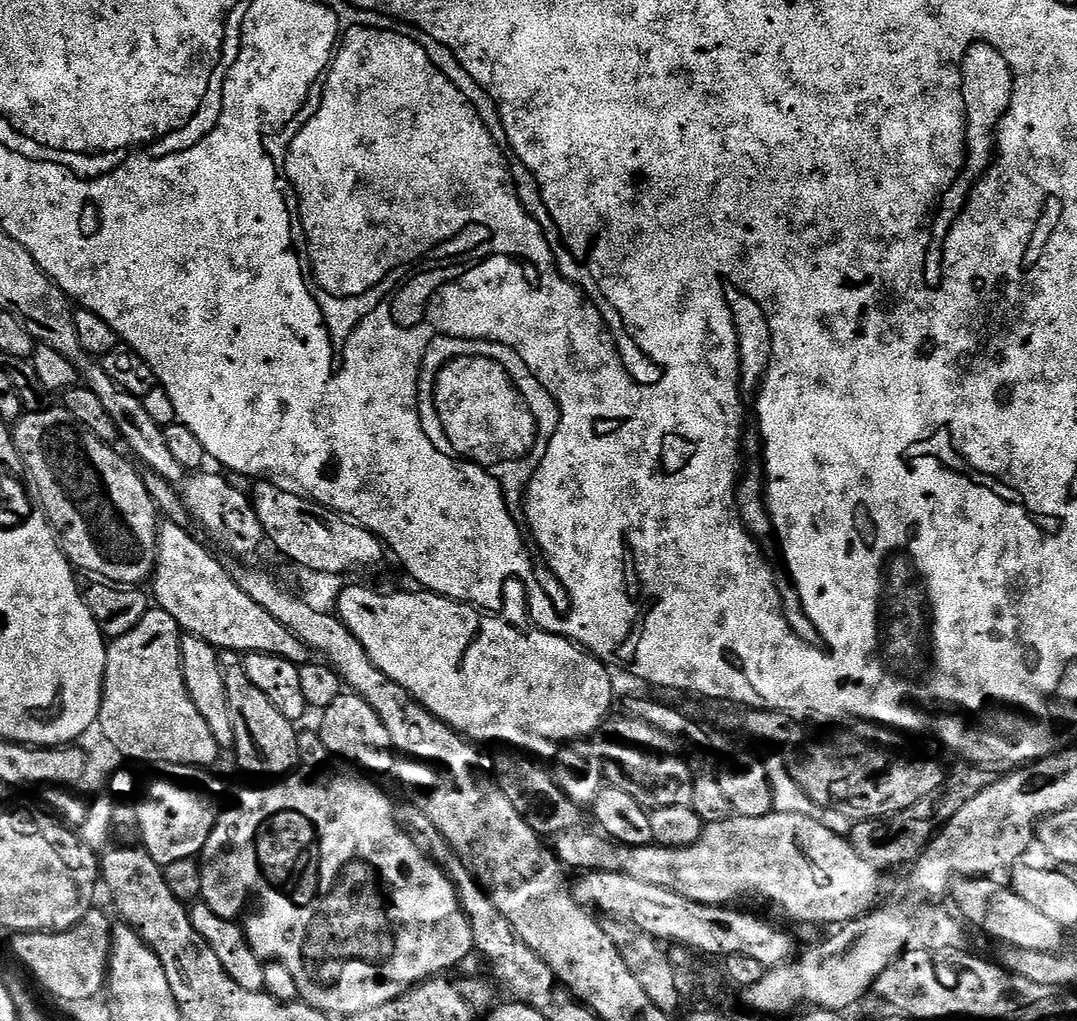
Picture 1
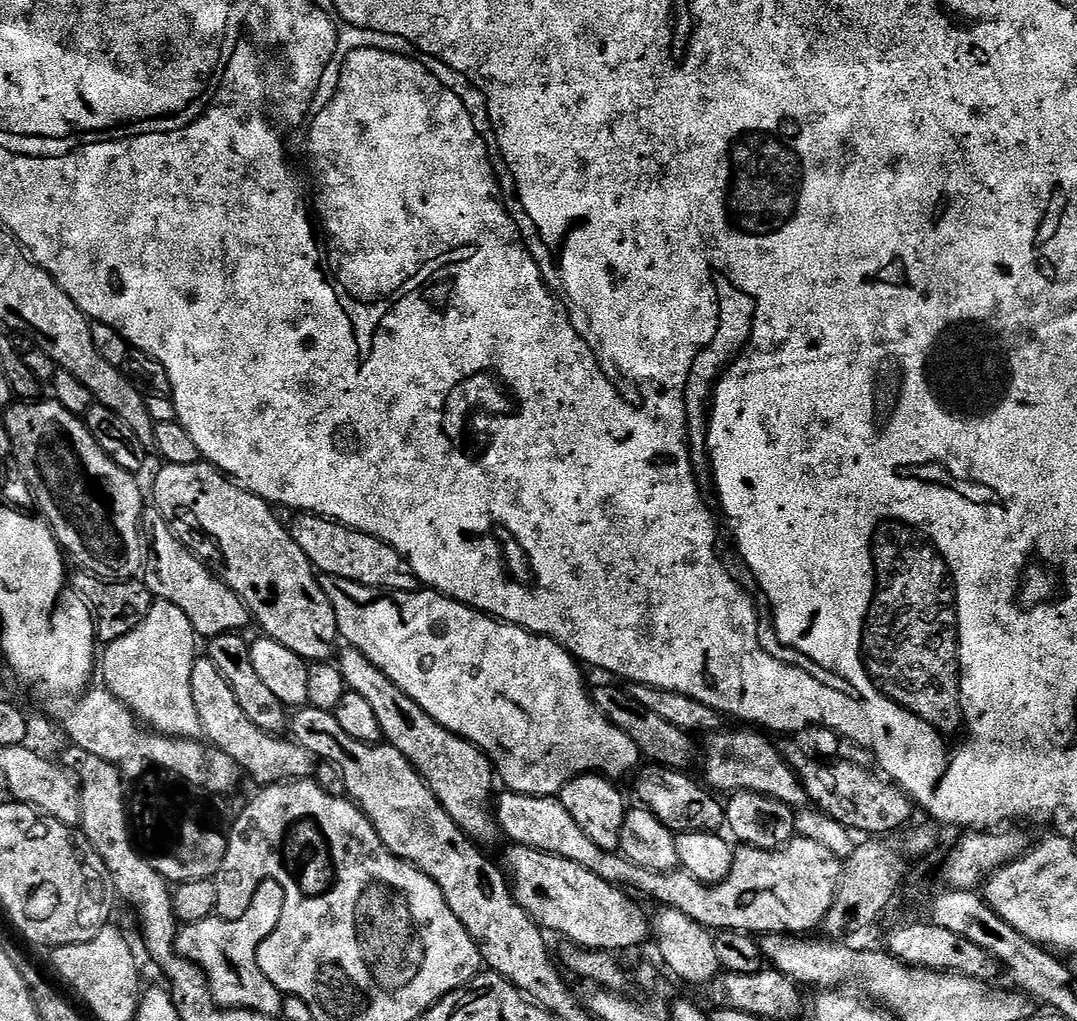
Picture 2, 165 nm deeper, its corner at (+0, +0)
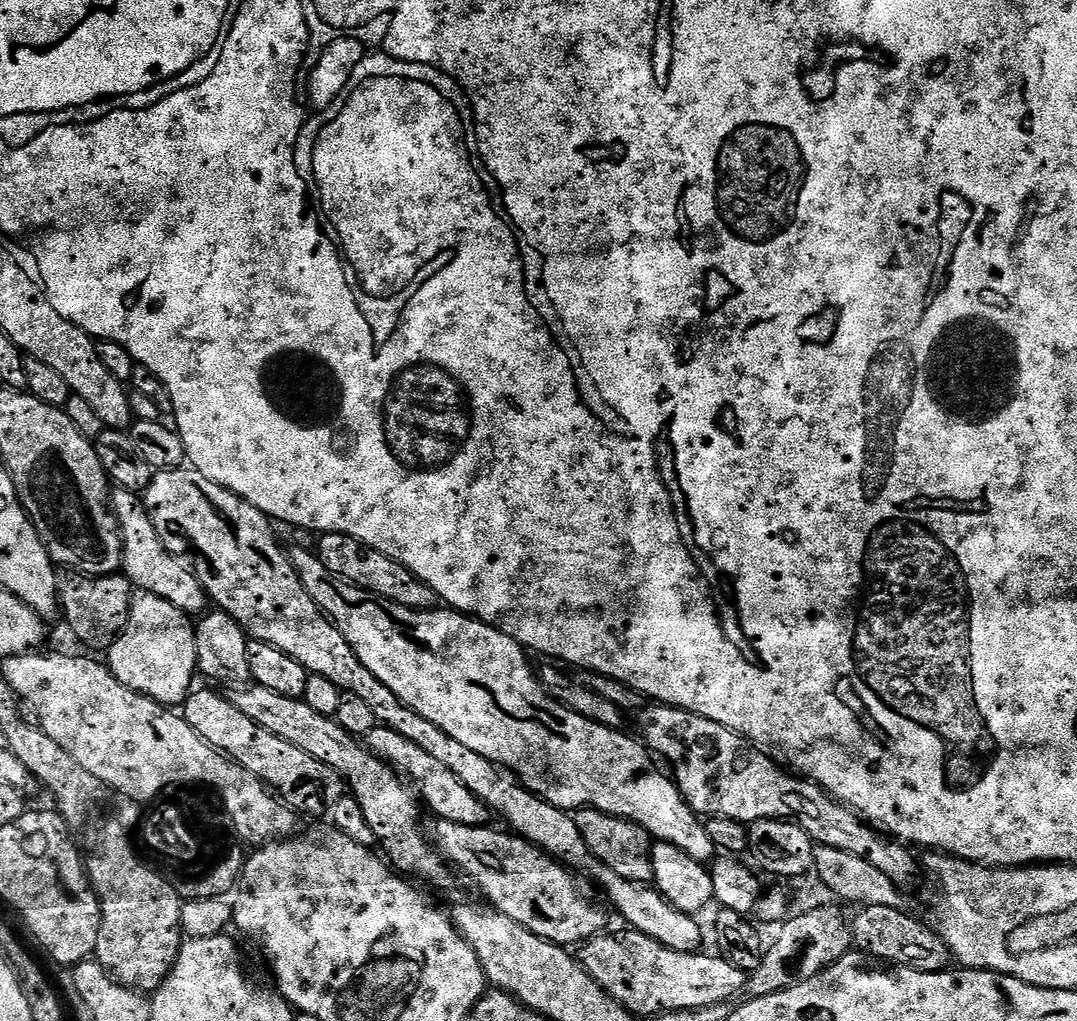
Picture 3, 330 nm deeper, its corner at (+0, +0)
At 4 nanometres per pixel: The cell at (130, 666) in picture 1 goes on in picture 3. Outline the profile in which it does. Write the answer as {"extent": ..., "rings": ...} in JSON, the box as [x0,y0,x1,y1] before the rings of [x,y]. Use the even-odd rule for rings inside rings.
{"extent":[106,592,198,706],"rings":[[[149,592],[133,595],[126,626],[106,649],[106,656],[106,666],[122,686],[165,706],[183,705],[193,687],[192,679],[198,676],[193,621],[178,606],[170,606],[166,598]]]}

